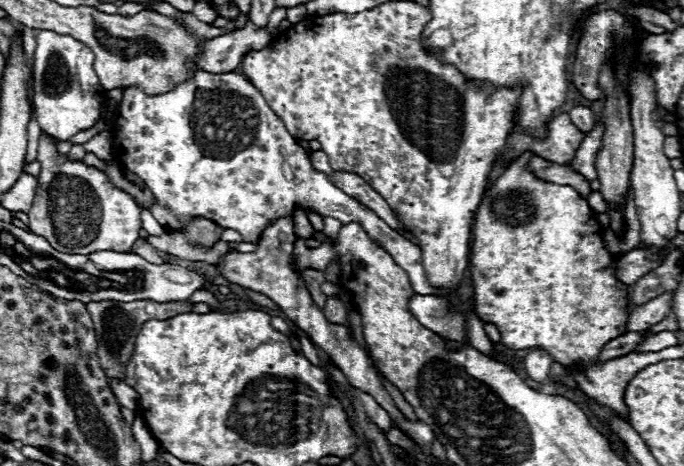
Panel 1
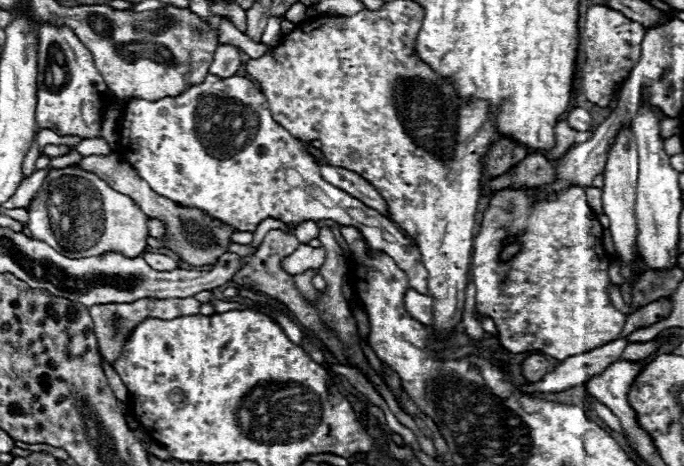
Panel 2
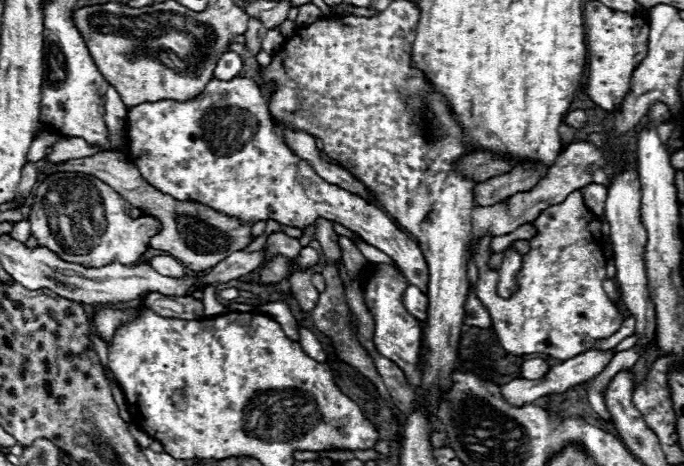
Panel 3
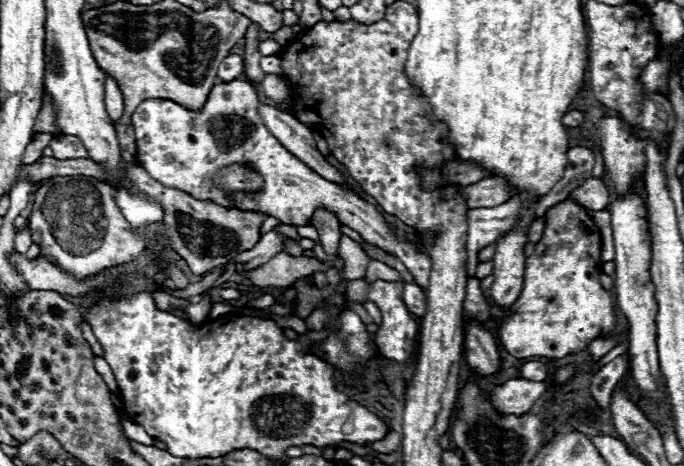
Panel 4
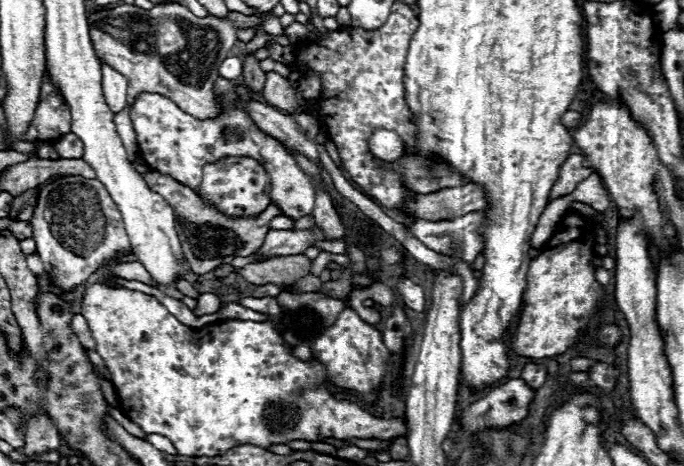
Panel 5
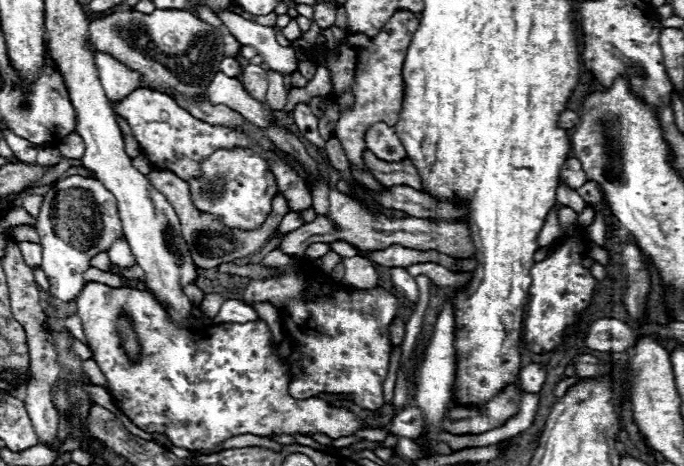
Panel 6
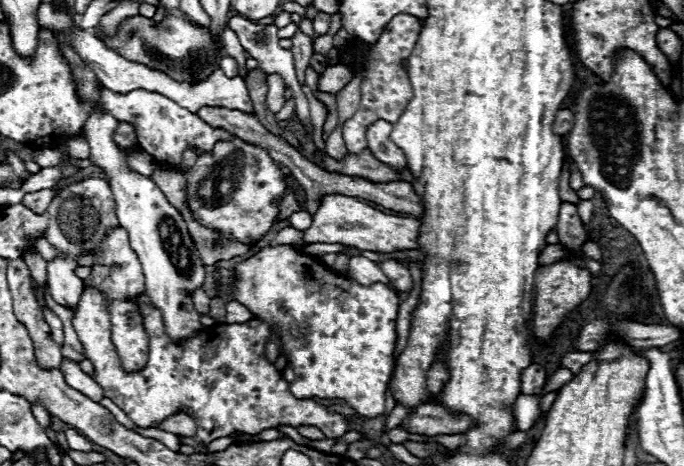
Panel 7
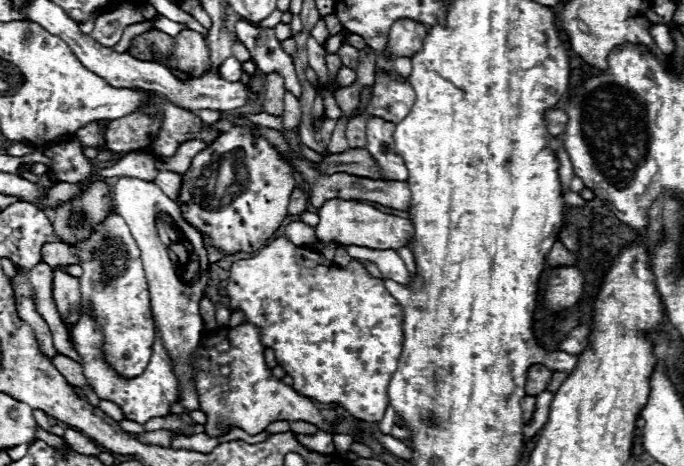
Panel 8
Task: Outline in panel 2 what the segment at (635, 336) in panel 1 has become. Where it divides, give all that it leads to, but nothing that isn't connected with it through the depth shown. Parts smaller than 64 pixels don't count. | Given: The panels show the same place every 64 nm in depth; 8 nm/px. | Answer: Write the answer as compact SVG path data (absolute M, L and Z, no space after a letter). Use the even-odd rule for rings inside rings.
M618 338L612 340L592 352L580 354L580 356L572 356L568 360L564 360L556 370L548 372L540 382L534 384L526 384L522 386L524 392L560 392L564 388L576 386L576 384L584 384L590 376L600 374L608 364L616 362L624 348L628 346L626 338Z

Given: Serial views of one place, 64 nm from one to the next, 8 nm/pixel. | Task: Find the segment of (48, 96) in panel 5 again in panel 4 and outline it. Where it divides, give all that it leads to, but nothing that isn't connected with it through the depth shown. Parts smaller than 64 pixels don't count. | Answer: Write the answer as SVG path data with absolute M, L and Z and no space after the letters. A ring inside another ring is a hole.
M44 98L44 108L40 110L36 124L34 124L34 132L50 132L50 134L62 134L60 128L54 124L54 110L50 104L50 98Z

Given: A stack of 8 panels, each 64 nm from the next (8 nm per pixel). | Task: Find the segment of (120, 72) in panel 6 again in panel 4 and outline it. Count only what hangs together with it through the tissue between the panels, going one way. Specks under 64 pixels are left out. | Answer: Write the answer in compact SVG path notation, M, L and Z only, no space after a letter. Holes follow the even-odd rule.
M108 76L106 82L106 90L104 90L104 100L106 100L106 108L108 108L108 116L112 120L112 124L116 126L124 114L124 100L122 100L122 92L118 88L118 84Z

